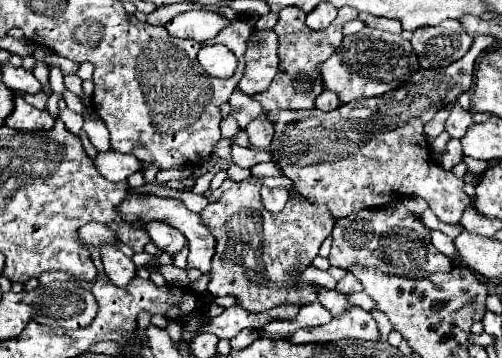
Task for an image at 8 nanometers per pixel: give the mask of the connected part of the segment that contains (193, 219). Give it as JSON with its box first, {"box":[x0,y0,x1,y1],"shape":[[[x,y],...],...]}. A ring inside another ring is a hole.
{"box":[119,195,215,273],"shape":[[[147,195],[147,197],[127,197],[121,205],[119,205],[119,213],[123,215],[125,221],[135,221],[141,219],[143,223],[149,223],[153,219],[169,223],[173,227],[177,227],[185,237],[187,237],[187,245],[189,245],[189,265],[197,267],[201,273],[209,273],[211,269],[211,259],[215,255],[215,237],[211,233],[211,229],[207,229],[207,225],[203,225],[199,213],[189,211],[181,201],[177,199],[165,199],[165,197],[157,197],[157,195]]]}

